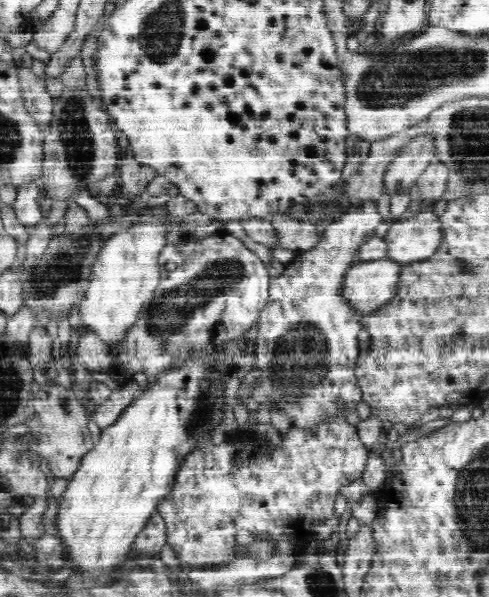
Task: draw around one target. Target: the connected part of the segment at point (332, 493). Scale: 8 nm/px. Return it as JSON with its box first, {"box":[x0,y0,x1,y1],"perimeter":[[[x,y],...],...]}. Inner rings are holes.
{"box":[157,419,370,565],"perimeter":[[[330,419],[322,425],[318,425],[315,428],[309,430],[296,430],[290,428],[285,434],[283,440],[283,446],[276,449],[270,454],[261,449],[259,445],[258,437],[253,435],[252,441],[248,444],[238,442],[236,434],[227,438],[222,444],[215,445],[213,443],[208,444],[202,451],[196,451],[190,458],[184,462],[184,465],[180,467],[179,473],[176,474],[176,481],[172,488],[171,495],[161,498],[160,503],[157,505],[157,511],[165,519],[166,539],[172,546],[172,549],[176,551],[176,557],[188,565],[214,565],[214,563],[220,563],[220,561],[226,561],[226,559],[232,559],[234,555],[252,555],[252,557],[258,557],[258,559],[270,559],[272,553],[274,553],[274,543],[280,542],[280,537],[286,533],[290,535],[290,539],[294,542],[294,545],[300,549],[300,543],[302,547],[305,544],[304,539],[312,539],[314,537],[314,529],[312,525],[317,525],[325,519],[328,519],[334,511],[334,503],[336,497],[338,497],[338,490],[342,485],[346,485],[356,479],[361,479],[367,460],[370,457],[368,449],[364,446],[364,442],[360,439],[356,427],[350,425],[345,419]],[[238,531],[250,531],[256,539],[252,543],[240,545],[236,541],[236,533]]]}

